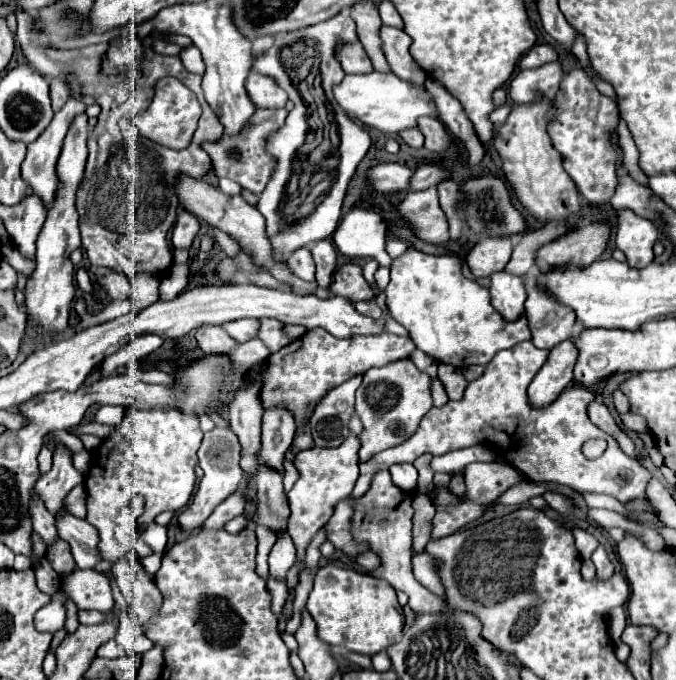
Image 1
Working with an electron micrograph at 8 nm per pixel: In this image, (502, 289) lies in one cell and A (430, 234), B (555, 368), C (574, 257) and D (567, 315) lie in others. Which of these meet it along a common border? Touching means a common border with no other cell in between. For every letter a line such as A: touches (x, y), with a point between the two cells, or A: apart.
A: apart
B: apart
C: apart
D: touches (525, 292)

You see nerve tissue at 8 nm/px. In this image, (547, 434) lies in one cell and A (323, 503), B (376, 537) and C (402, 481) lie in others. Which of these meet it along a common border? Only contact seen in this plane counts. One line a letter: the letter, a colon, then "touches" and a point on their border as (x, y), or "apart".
A: touches (356, 480)
B: touches (369, 483)
C: touches (400, 462)

